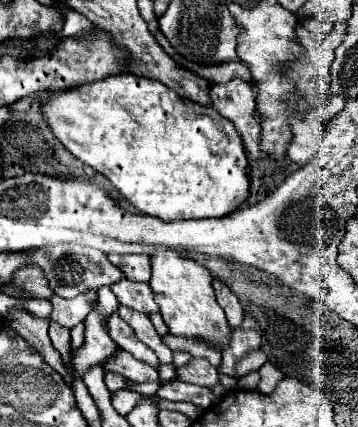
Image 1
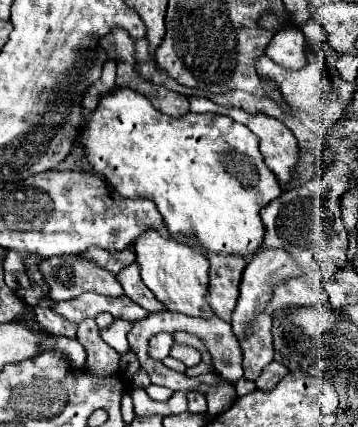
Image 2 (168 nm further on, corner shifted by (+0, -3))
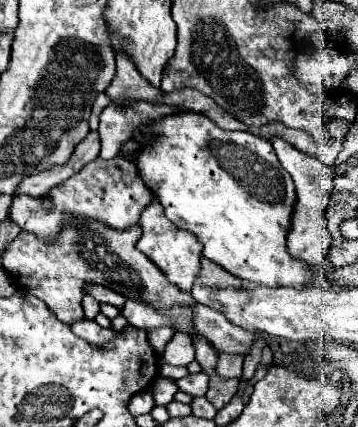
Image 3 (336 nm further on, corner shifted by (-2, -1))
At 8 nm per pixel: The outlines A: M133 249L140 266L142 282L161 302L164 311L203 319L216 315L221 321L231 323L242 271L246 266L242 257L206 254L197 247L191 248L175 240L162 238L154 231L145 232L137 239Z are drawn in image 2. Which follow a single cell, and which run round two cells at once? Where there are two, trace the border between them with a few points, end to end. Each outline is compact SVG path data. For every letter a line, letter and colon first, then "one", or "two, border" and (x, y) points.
A: two, border (207, 254), (209, 286), (206, 301), (216, 314)

